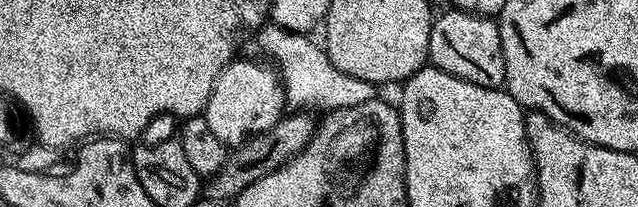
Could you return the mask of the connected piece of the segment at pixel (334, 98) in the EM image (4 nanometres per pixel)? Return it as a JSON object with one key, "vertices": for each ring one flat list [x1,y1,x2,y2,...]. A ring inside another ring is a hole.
{"vertices":[[268,21,257,31,259,45,278,61,278,73,284,88,285,102,292,109,312,109,308,107,324,107,323,110,338,108,354,108,355,105,366,104,378,97,377,84,351,77,342,73,330,61,327,51,317,42,310,40,307,34,288,31]]}

